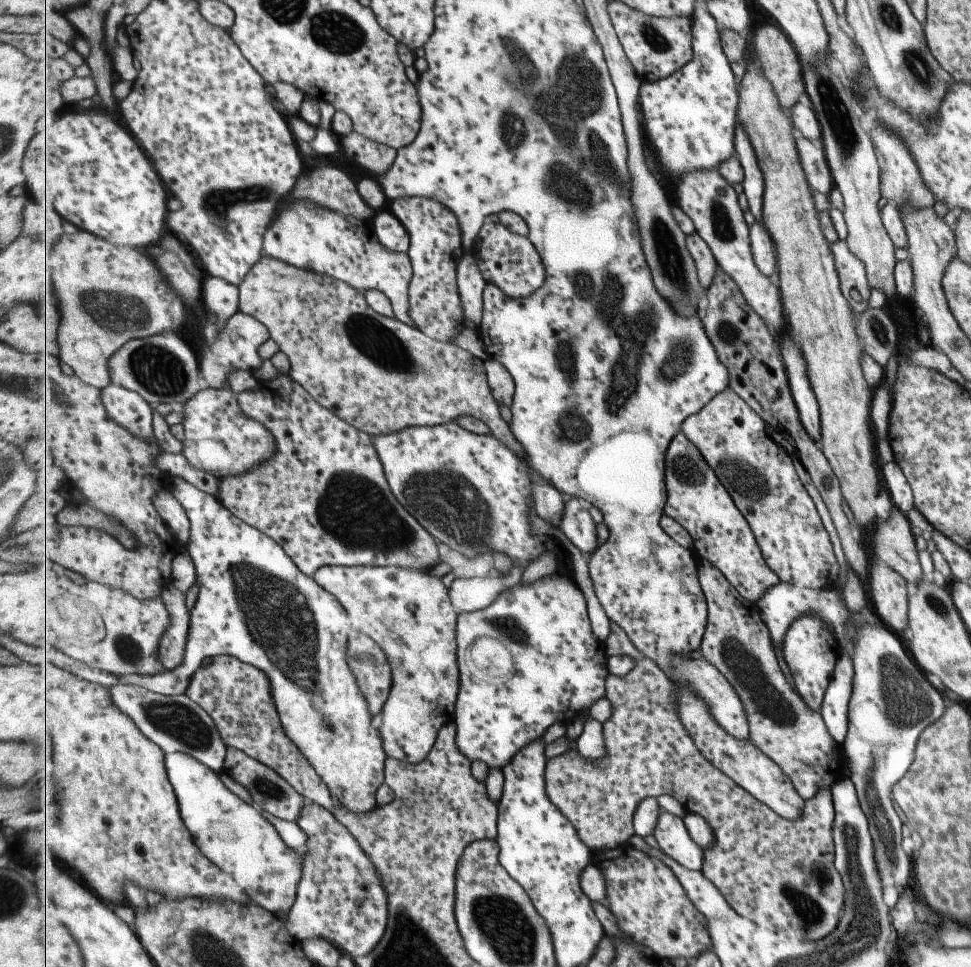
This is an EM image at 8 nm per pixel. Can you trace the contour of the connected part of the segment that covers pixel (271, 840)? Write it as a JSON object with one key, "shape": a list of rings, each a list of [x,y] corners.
{"shape":[[[163,750],[165,758],[165,770],[167,778],[173,785],[175,794],[178,794],[179,806],[182,809],[183,822],[186,822],[187,828],[191,831],[191,836],[199,850],[219,866],[221,870],[227,870],[229,874],[235,874],[235,880],[241,882],[241,886],[247,890],[247,896],[253,898],[253,894],[261,892],[261,906],[267,908],[272,913],[283,912],[289,914],[298,898],[298,886],[303,878],[303,869],[306,856],[300,853],[297,855],[279,836],[275,826],[261,814],[258,808],[252,804],[247,804],[243,798],[233,794],[219,774],[211,770],[210,766],[199,762],[199,759],[193,758],[191,754],[183,752],[167,752]]]}

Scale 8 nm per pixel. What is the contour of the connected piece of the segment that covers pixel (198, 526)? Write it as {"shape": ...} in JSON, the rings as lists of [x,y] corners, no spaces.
{"shape":[[[173,477],[171,492],[187,510],[191,522],[191,542],[185,549],[195,563],[198,582],[202,584],[198,599],[190,610],[190,633],[185,648],[185,662],[175,670],[167,667],[153,676],[130,674],[120,682],[145,687],[167,696],[185,695],[192,676],[209,658],[233,656],[257,666],[271,678],[274,702],[282,724],[291,740],[310,759],[311,766],[331,787],[343,808],[353,814],[367,814],[378,806],[379,787],[385,783],[386,762],[390,755],[383,746],[381,728],[373,726],[370,702],[363,694],[348,658],[350,632],[356,629],[346,606],[305,574],[287,551],[274,538],[249,526],[233,514],[220,498],[199,490],[188,480]]]}

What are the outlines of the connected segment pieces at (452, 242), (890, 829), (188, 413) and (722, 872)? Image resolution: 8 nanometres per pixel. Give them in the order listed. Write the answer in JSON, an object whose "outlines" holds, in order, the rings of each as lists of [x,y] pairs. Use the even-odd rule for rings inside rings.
{"outlines":[[[[423,196],[399,198],[389,209],[397,216],[410,236],[408,254],[414,265],[410,284],[411,318],[429,338],[452,342],[467,327],[466,311],[458,286],[458,266],[466,252],[458,215],[441,202]]],[[[861,624],[853,636],[853,654],[851,654],[853,676],[851,694],[848,700],[848,726],[841,752],[851,766],[848,779],[854,784],[859,803],[866,814],[868,832],[875,850],[875,870],[883,891],[888,888],[903,888],[911,874],[909,861],[901,849],[901,823],[891,804],[891,788],[905,774],[914,757],[914,748],[921,731],[929,724],[941,718],[945,710],[943,700],[924,676],[924,673],[905,654],[898,635],[879,624]]],[[[231,387],[204,388],[187,404],[182,405],[181,409],[185,414],[185,422],[182,423],[186,430],[182,453],[193,468],[210,472],[218,479],[233,478],[249,472],[261,462],[275,458],[275,436],[269,432],[267,426],[243,414],[238,394],[235,394]]],[[[608,620],[610,632],[602,642],[607,656],[631,656],[635,660],[635,668],[627,676],[607,676],[606,698],[613,708],[610,720],[604,722],[605,746],[609,756],[603,760],[587,760],[573,747],[561,756],[548,758],[546,783],[551,802],[571,819],[583,842],[597,853],[628,843],[629,838],[636,835],[634,816],[639,805],[647,798],[669,794],[678,799],[687,813],[700,814],[715,828],[718,841],[713,850],[705,853],[706,861],[702,871],[737,914],[751,919],[759,926],[782,932],[794,941],[815,942],[826,937],[837,928],[839,912],[845,908],[841,898],[844,887],[841,884],[842,878],[839,878],[838,869],[833,866],[834,806],[830,788],[823,788],[817,796],[805,800],[803,818],[787,820],[743,786],[739,786],[733,778],[713,766],[691,738],[691,732],[679,714],[677,683],[659,668],[658,662],[647,658],[631,642],[622,626]]]]}

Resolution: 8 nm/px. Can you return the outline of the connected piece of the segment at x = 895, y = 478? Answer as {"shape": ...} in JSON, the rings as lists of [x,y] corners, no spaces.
{"shape":[[[887,462],[883,464],[881,468],[881,476],[887,484],[887,488],[884,488],[888,493],[888,498],[892,502],[892,506],[895,506],[899,512],[904,515],[909,512],[911,508],[914,508],[912,492],[907,484],[906,478],[903,478],[903,473],[895,462]]]}

